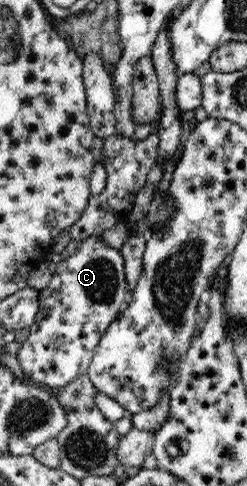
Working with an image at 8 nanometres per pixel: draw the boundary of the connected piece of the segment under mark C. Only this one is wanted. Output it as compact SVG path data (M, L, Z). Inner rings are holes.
M99 235L82 243L75 255L57 260L52 279L44 290L38 292L39 311L35 316L35 321L30 325L27 340L21 343L21 349L17 353L24 377L27 381L41 387L61 389L87 374L101 336L126 305L125 263L120 251L103 244L99 240Z

